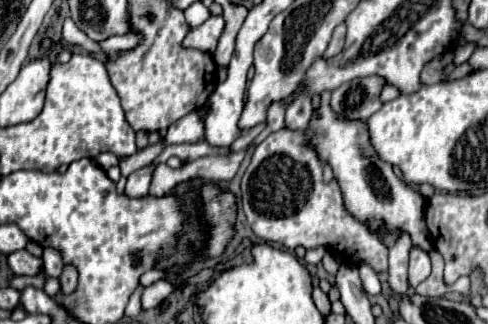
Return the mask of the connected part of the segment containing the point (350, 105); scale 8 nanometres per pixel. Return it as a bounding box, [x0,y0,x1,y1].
[331,78,383,120]

